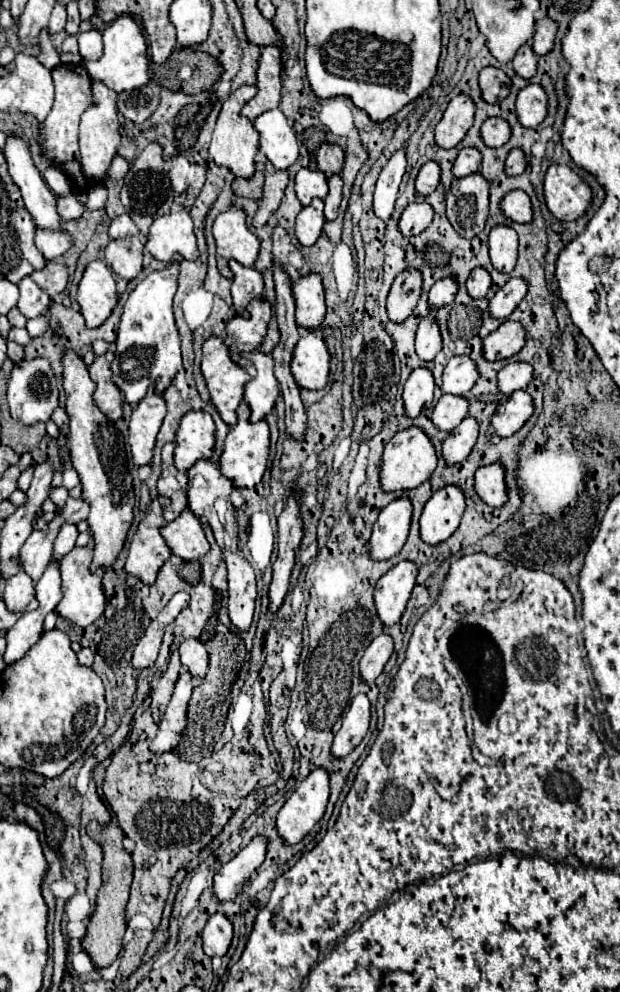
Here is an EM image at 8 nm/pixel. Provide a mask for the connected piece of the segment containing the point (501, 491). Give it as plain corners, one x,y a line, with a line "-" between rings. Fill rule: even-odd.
482,466
474,474
474,490
492,508
500,508
506,504
506,484
504,484
504,468
502,466

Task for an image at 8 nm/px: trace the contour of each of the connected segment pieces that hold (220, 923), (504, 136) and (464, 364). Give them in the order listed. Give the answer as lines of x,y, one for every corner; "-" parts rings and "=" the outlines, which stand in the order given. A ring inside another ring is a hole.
214,914
204,930
202,930
202,946
204,954
214,958
214,956
224,956
230,948
232,942
232,922
224,914
=
488,118
480,128
480,138
490,148
500,148
510,138
510,126
502,118
=
454,356
448,360
444,374
442,374
442,392
464,396
476,382
476,364
470,358

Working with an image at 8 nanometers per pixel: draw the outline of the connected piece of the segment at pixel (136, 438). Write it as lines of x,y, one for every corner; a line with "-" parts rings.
148,390
148,394
142,398
142,402
136,406
130,418
128,442
130,442
134,466
150,464
154,440
162,426
164,416
166,416
164,398
158,396
154,390

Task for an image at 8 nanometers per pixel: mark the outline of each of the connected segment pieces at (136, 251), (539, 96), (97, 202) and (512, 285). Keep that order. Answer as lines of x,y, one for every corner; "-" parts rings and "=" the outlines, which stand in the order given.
128,236
112,240
106,248
106,262
118,278
134,280
142,272
142,238
=
528,84
518,92
516,98
516,116
524,128
536,128
542,124
548,112
548,98
542,86
=
98,184
98,186
94,186
94,188
88,192
88,200
86,200
84,206
86,206
90,212
102,210
104,204
106,204
106,198
108,198
106,186
104,186
104,184
=
512,278
506,282
504,288
500,288
496,294
490,296
488,300
488,312
496,320
508,318
514,308
520,304
520,300
526,294
526,282
522,278

